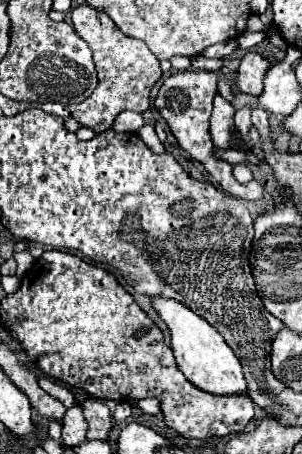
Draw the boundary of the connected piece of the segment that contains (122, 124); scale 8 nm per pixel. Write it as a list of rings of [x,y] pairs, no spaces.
[[[122,112],[122,116],[118,116],[114,130],[118,132],[130,132],[130,130],[138,130],[144,124],[144,116],[138,112]]]

